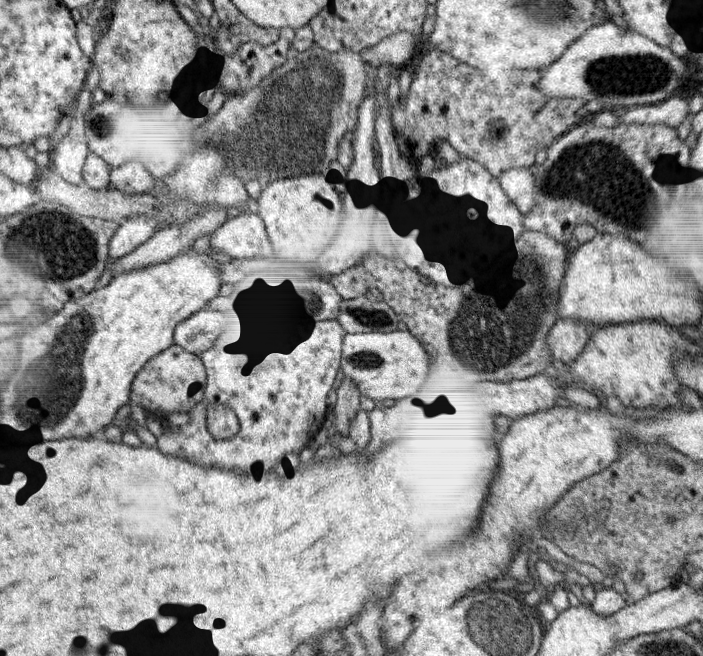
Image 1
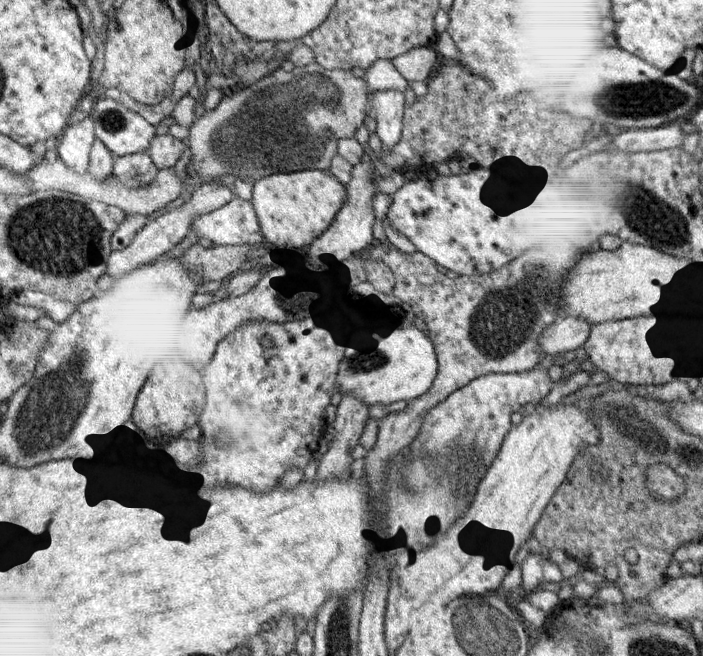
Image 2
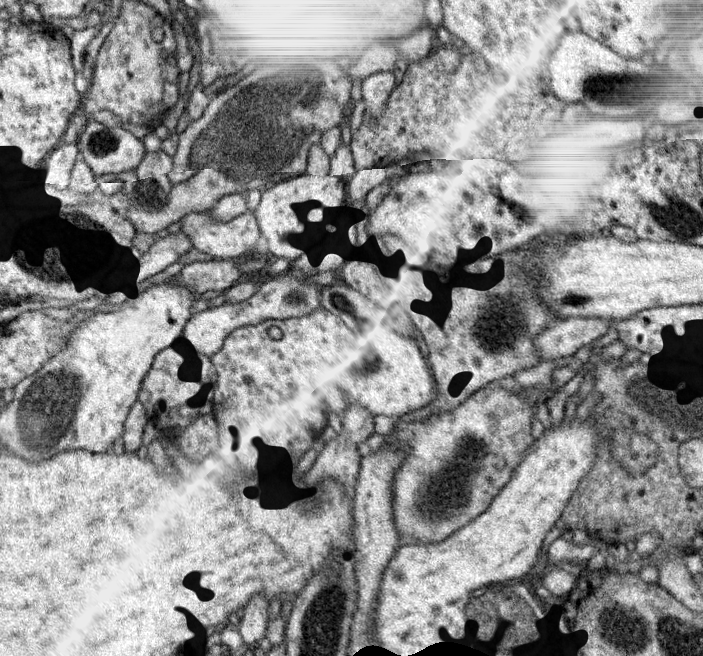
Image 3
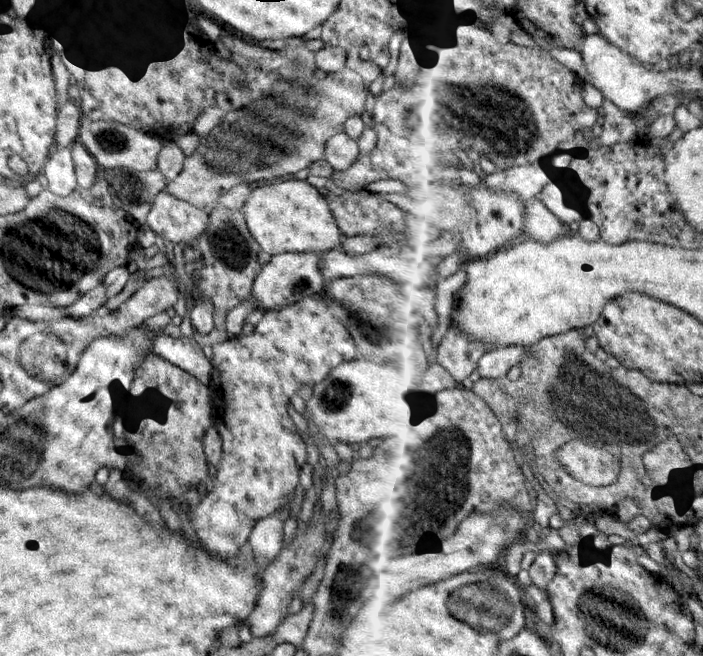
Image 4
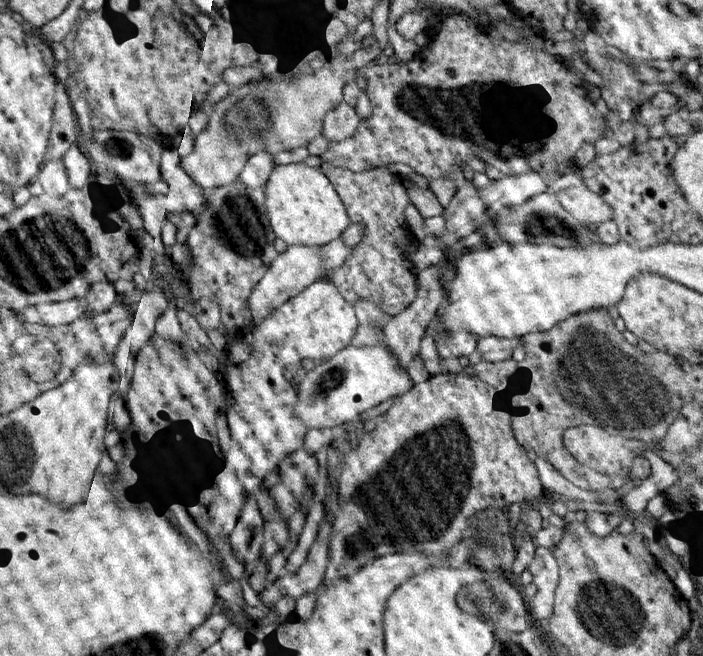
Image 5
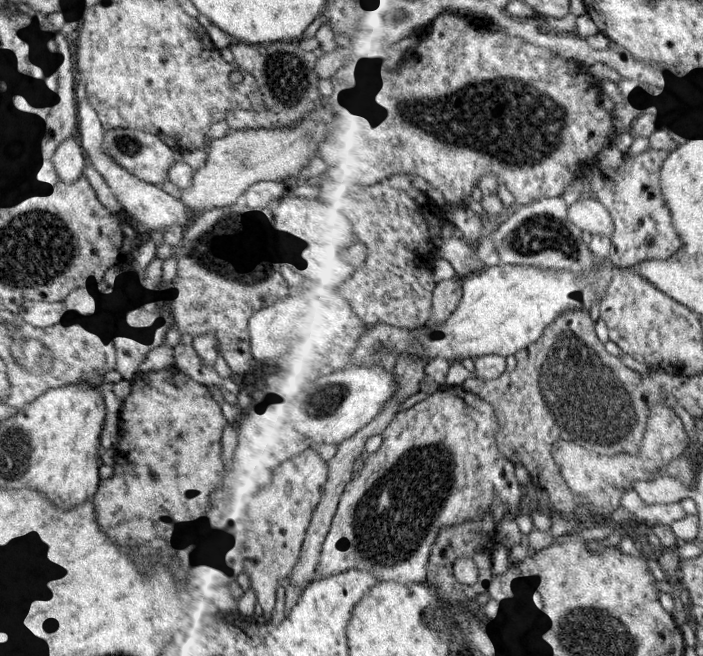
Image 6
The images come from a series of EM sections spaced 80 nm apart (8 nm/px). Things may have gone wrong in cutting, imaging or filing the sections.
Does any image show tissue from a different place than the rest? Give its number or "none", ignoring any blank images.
none

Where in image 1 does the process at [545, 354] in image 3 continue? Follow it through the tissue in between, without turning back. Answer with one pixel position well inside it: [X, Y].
[563, 345]

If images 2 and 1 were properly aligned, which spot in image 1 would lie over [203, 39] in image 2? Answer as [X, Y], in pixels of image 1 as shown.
[210, 31]

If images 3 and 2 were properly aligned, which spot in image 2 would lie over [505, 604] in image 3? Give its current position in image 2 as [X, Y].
[482, 614]

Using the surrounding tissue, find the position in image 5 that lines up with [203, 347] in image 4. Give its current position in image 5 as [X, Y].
[211, 330]

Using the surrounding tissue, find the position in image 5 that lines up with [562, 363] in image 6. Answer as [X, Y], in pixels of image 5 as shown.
[577, 351]

